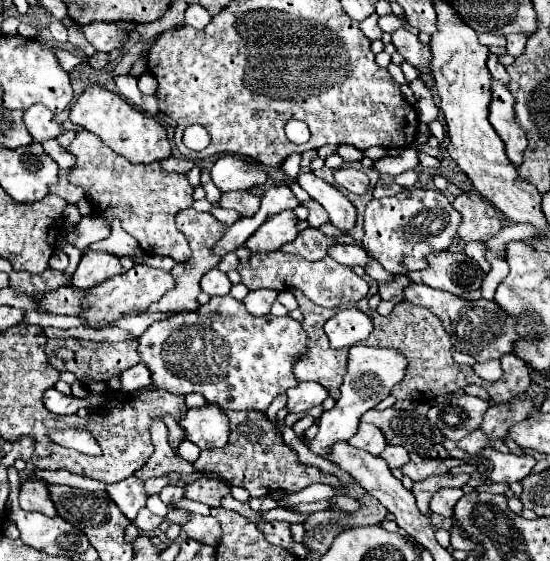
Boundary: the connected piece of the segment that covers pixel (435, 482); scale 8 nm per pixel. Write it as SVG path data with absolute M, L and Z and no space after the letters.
M445 473L445 475L431 475L419 483L413 485L413 495L417 499L417 509L423 513L423 515L431 515L431 509L429 509L429 501L431 497L443 489L443 487L463 487L471 477L465 475L465 473L459 473L459 475L451 475L451 473Z

